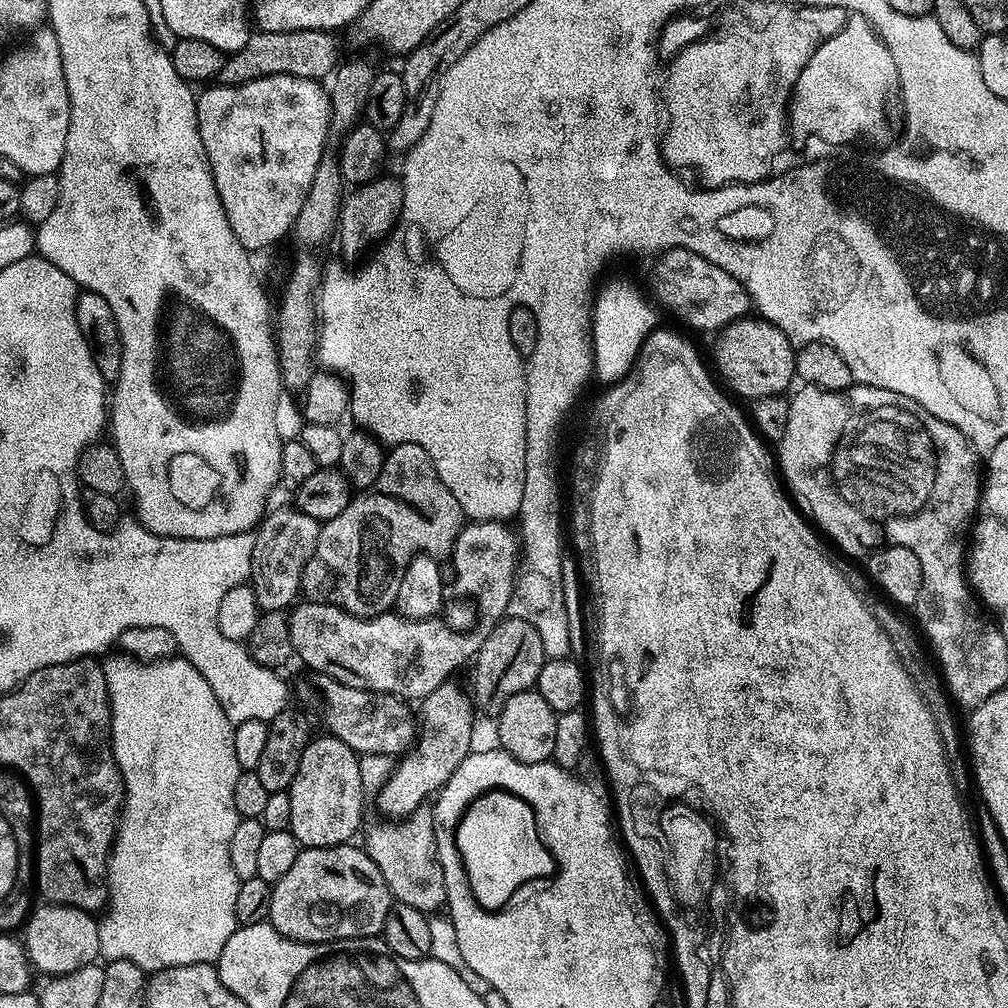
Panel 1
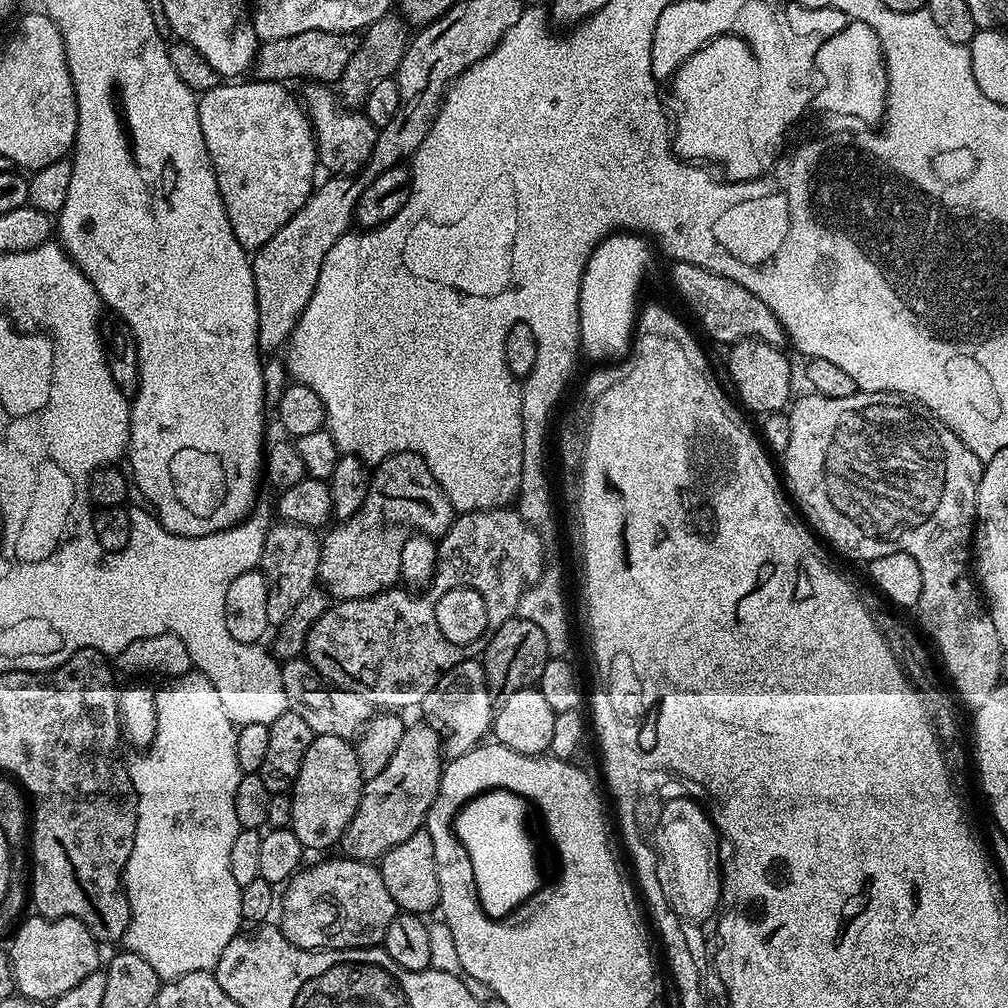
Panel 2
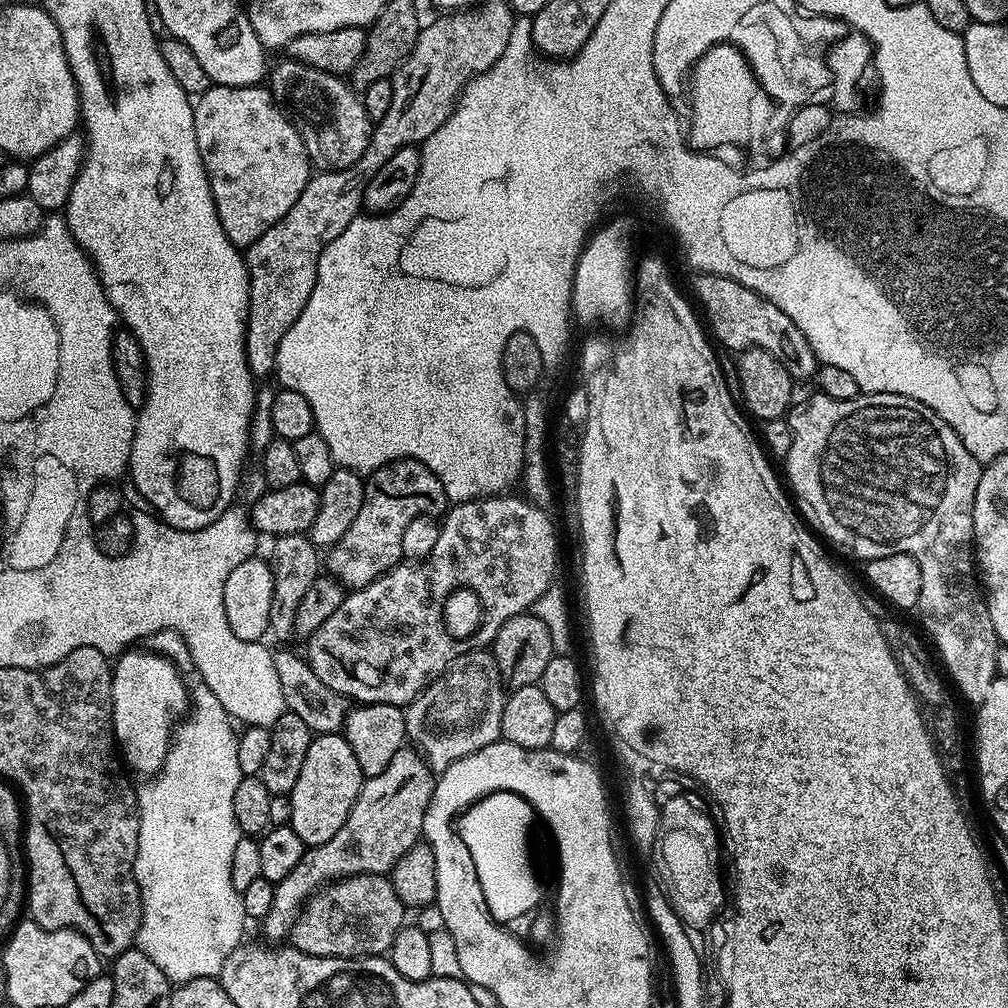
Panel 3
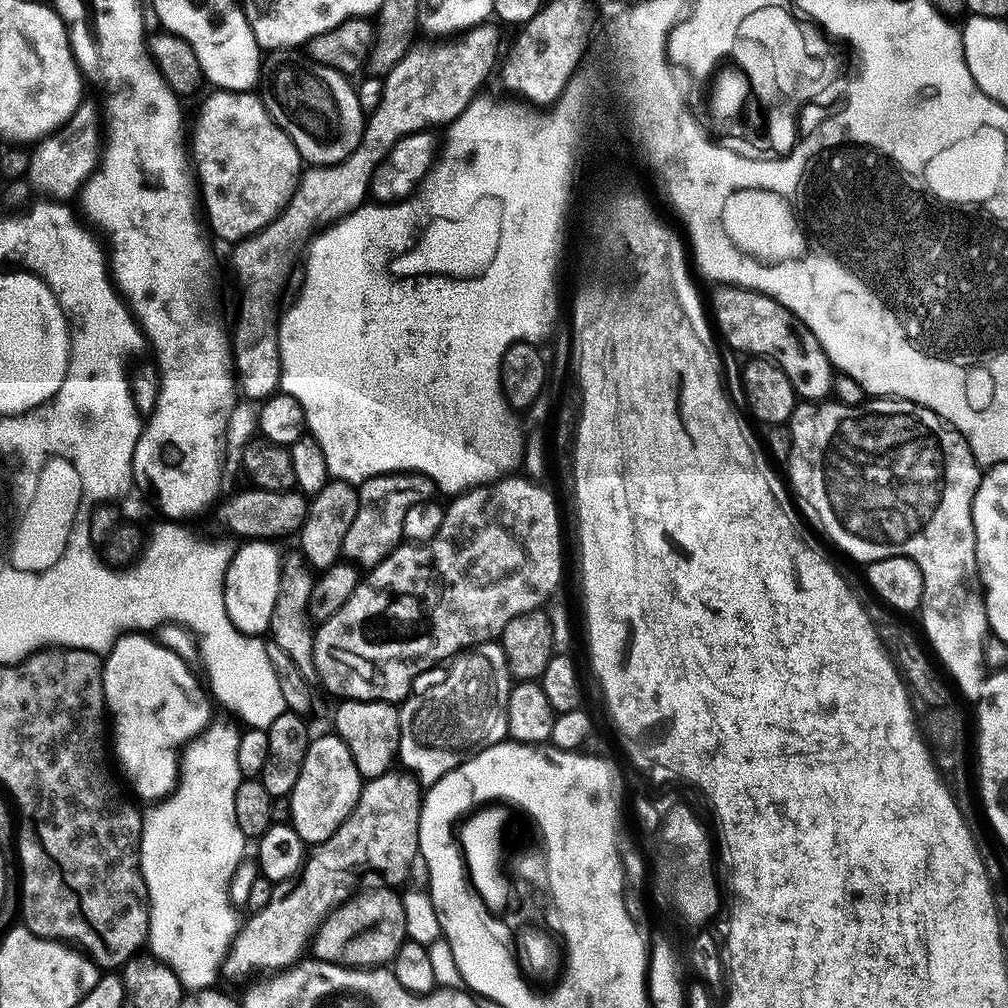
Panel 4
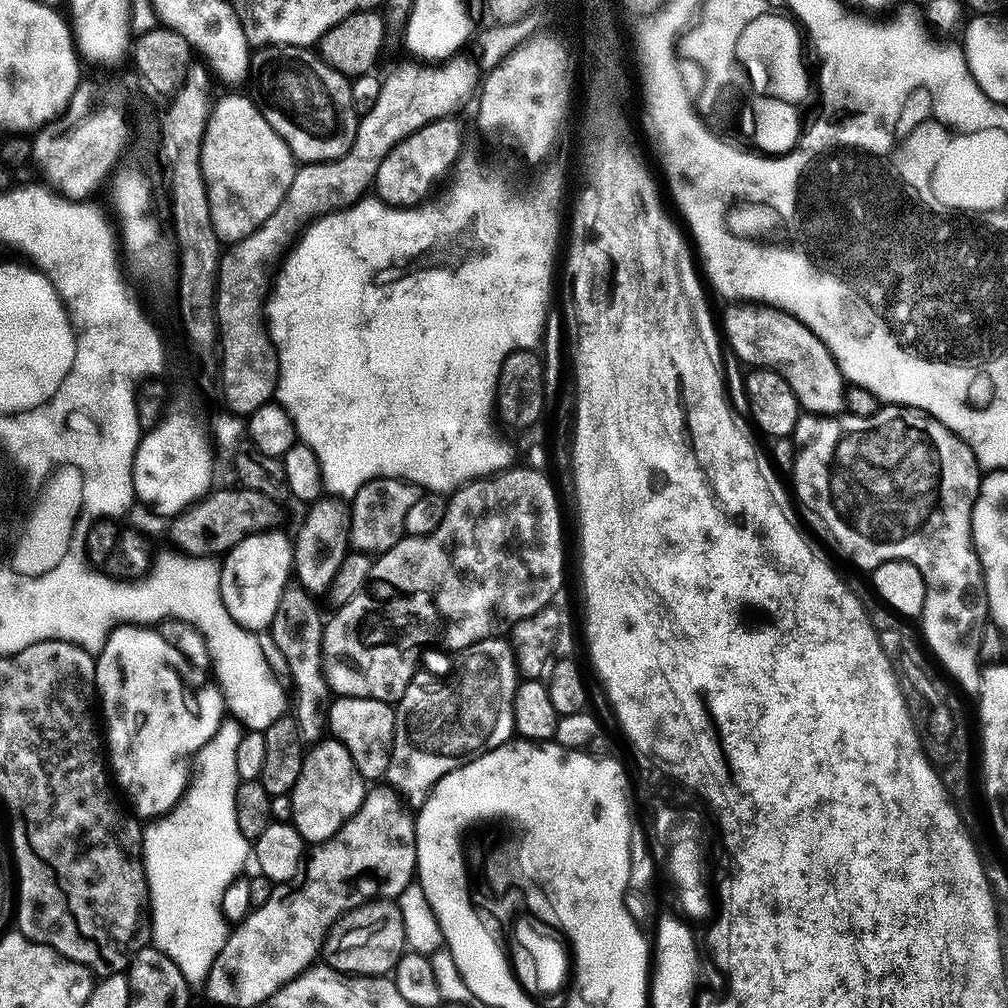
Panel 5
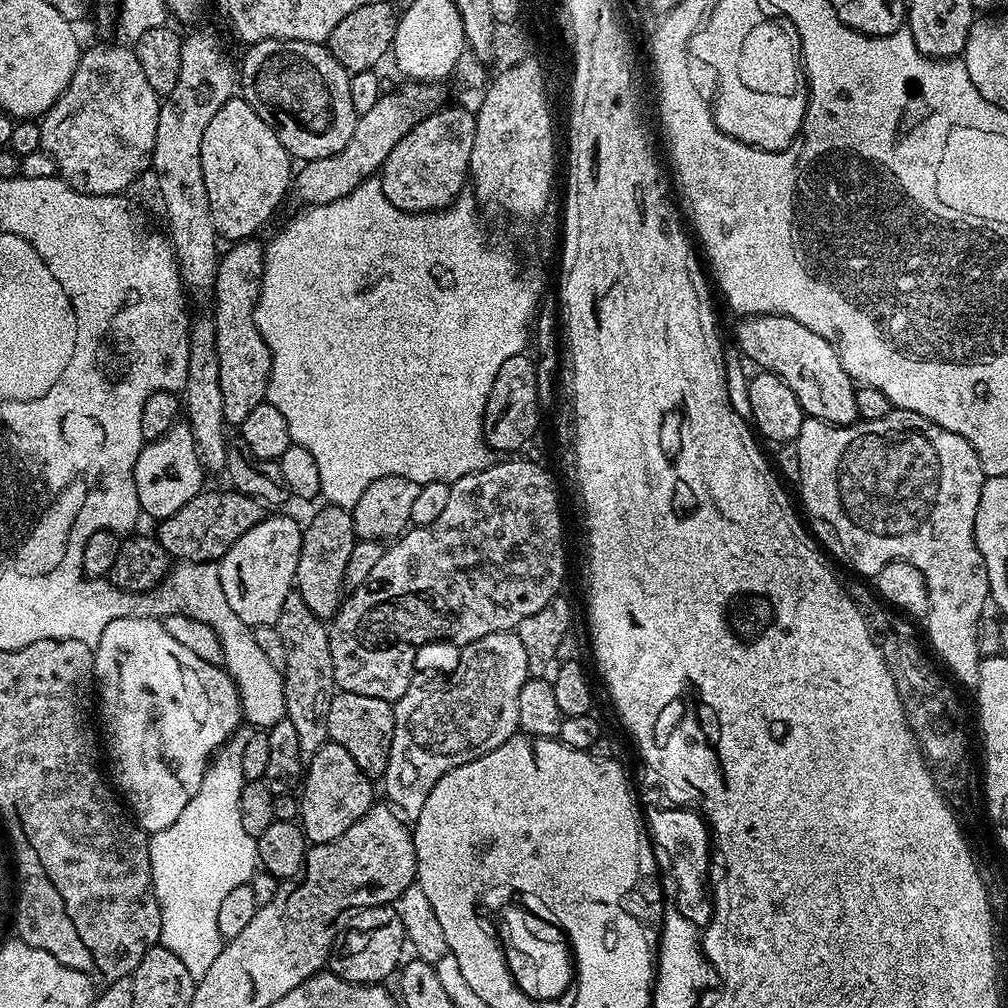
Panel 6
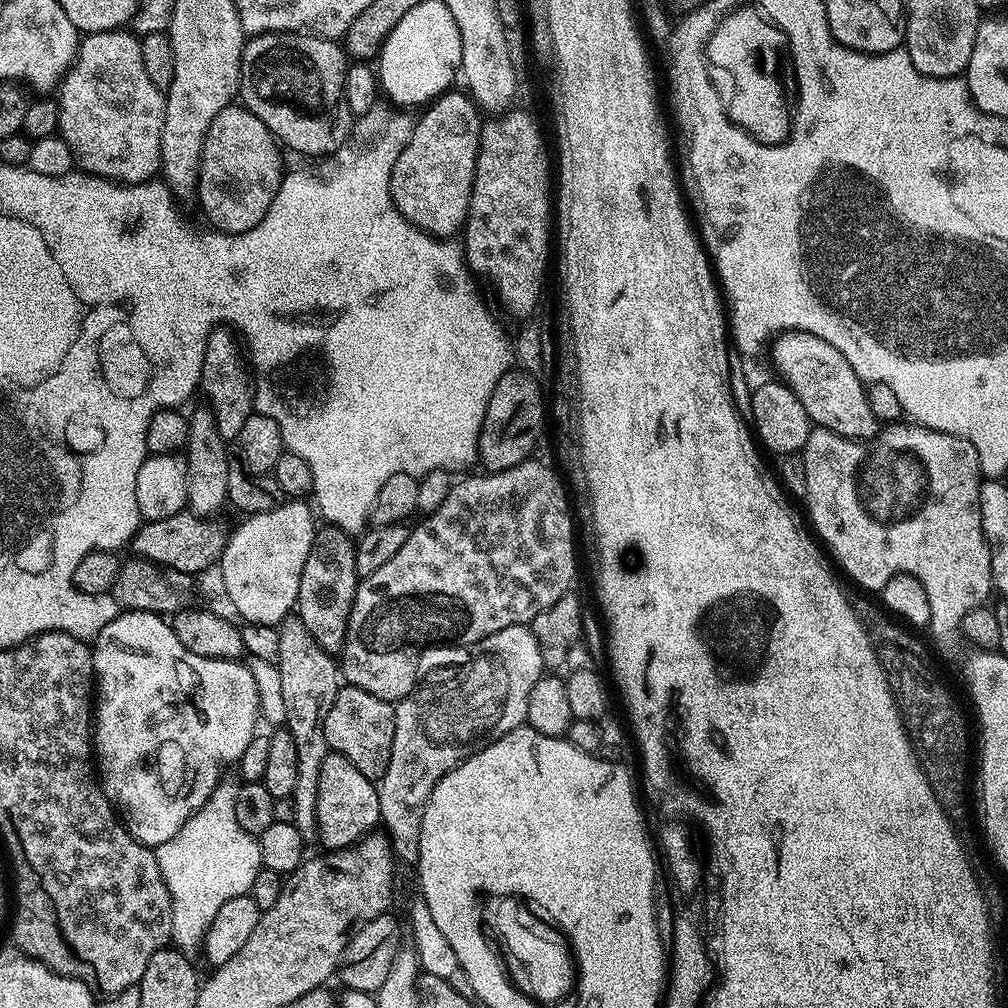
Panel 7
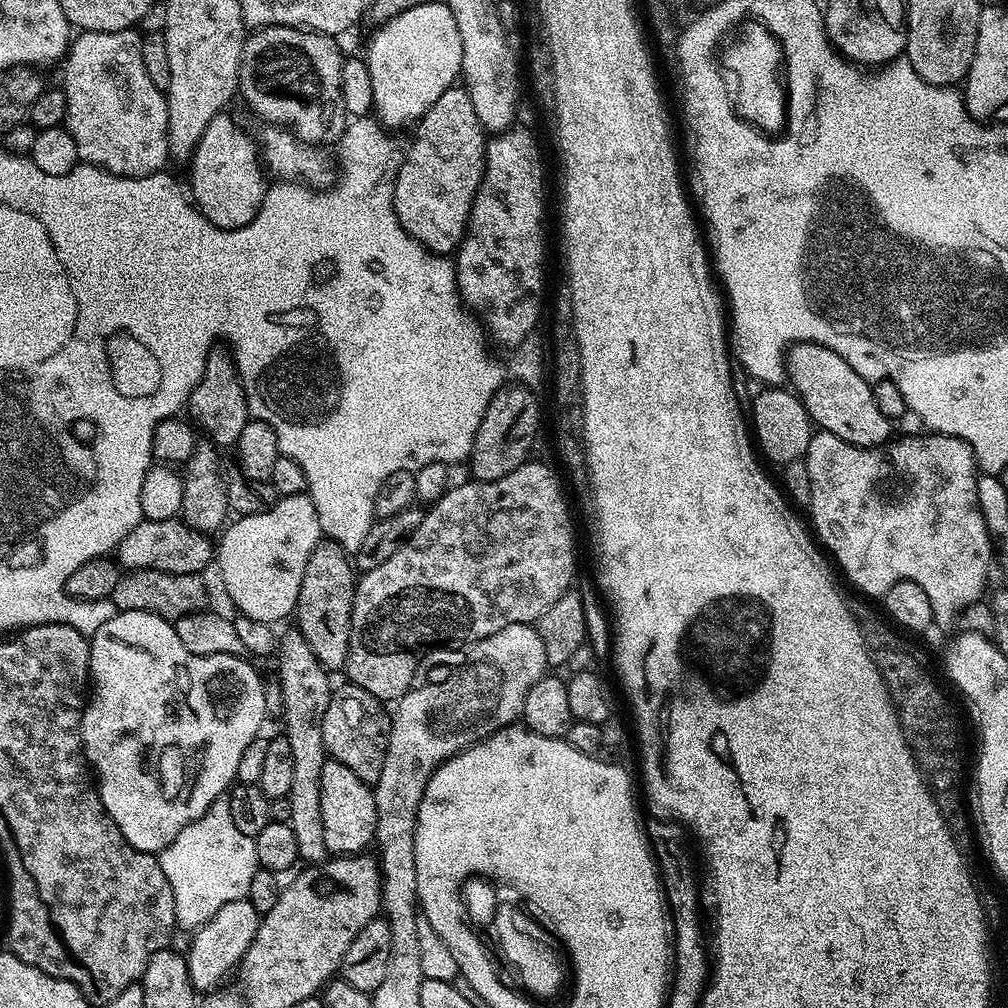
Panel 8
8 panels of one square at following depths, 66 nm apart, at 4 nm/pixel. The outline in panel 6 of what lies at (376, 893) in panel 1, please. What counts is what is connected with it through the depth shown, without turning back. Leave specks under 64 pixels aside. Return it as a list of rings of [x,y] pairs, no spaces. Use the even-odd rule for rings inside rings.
[[[379,904],[373,908],[362,908],[349,915],[347,920],[348,925],[335,933],[327,967],[335,976],[341,976],[351,984],[379,984],[387,981],[387,976],[392,971],[393,975],[401,967],[404,948],[406,952],[402,918],[396,913],[395,907]]]

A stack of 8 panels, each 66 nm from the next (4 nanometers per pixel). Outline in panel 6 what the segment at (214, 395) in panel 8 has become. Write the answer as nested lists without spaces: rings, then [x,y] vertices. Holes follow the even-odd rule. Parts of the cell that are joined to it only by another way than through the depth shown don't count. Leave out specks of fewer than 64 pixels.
[[[249,238],[243,242],[233,243],[229,247],[232,249],[228,253],[225,251],[219,257],[214,287],[218,374],[224,403],[224,418],[232,426],[239,426],[246,418],[246,414],[250,414],[250,410],[254,410],[254,406],[265,403],[268,381],[272,378],[272,355],[256,325],[256,305],[260,303],[260,281],[264,278],[264,248],[256,245],[256,242],[255,239]]]

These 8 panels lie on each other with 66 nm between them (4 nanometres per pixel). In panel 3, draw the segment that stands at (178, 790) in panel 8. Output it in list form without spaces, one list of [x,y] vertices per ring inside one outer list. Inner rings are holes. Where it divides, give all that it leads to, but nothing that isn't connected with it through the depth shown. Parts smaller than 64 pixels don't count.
[[[128,650],[115,661],[112,670],[112,730],[122,753],[122,760],[129,769],[137,768],[144,778],[151,778],[160,771],[172,743],[173,732],[186,710],[186,692],[184,696],[185,677],[177,671],[175,665],[166,657],[157,656],[155,652]]]

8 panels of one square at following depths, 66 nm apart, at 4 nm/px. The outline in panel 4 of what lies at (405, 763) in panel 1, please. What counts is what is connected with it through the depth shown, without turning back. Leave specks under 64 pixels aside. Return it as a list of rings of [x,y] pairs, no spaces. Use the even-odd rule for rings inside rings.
[[[389,770],[385,776],[379,776],[367,781],[360,789],[360,797],[354,810],[334,830],[326,842],[315,845],[310,855],[305,859],[304,867],[297,875],[277,880],[272,885],[270,902],[262,906],[262,910],[251,913],[248,921],[239,925],[236,937],[232,940],[232,948],[224,959],[222,969],[223,979],[238,980],[246,972],[254,968],[272,968],[268,970],[283,970],[297,963],[305,955],[316,927],[332,912],[332,909],[348,900],[361,887],[363,876],[377,876],[379,883],[384,886],[400,886],[408,876],[412,863],[417,863],[420,850],[420,806],[422,803],[422,785],[415,776],[407,771]]]

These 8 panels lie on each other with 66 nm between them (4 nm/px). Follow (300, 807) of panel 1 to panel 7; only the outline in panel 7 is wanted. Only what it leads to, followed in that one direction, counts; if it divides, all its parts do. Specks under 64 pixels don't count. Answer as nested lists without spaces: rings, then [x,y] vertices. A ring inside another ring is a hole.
[[[329,751],[318,774],[318,800],[316,802],[316,831],[328,850],[348,848],[361,837],[367,836],[380,824],[378,788],[373,781],[350,766],[342,754]]]

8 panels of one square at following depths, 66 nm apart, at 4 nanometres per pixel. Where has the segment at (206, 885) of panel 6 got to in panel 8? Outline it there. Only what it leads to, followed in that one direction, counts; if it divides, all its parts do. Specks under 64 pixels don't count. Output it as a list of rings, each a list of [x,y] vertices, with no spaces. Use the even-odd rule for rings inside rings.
[[[224,798],[214,801],[202,818],[183,828],[178,838],[159,853],[158,859],[162,874],[170,882],[170,890],[174,890],[177,925],[189,930],[201,928],[226,902],[245,899],[250,878],[254,878],[258,867],[255,839],[234,826],[230,806]]]

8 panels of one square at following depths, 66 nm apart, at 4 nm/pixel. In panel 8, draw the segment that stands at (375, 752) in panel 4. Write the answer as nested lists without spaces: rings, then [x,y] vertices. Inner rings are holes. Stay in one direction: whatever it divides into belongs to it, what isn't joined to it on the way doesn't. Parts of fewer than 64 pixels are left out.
[[[344,682],[344,685],[337,687],[330,698],[330,706],[326,706],[326,718],[322,718],[322,742],[325,753],[331,759],[342,762],[342,766],[347,766],[362,778],[370,786],[382,778],[382,766],[386,766],[386,754],[388,753],[388,739],[392,729],[392,718],[389,709],[374,694],[362,690],[358,685],[351,682]]]

